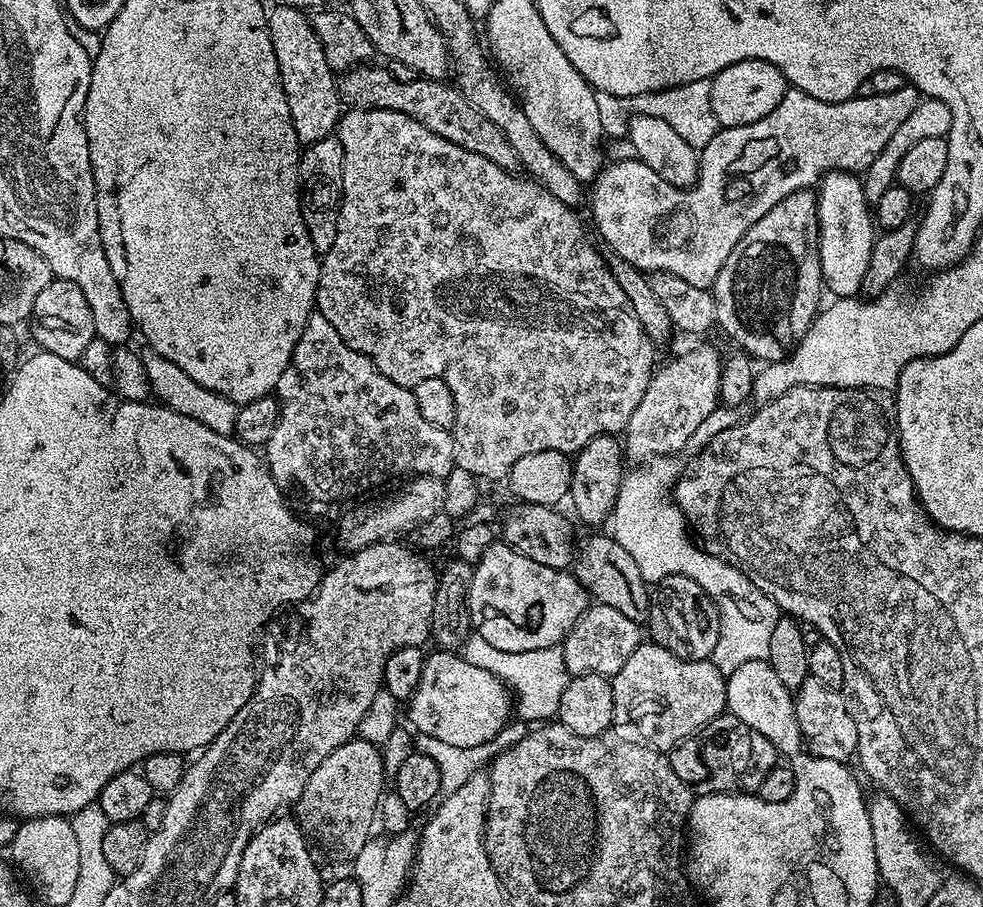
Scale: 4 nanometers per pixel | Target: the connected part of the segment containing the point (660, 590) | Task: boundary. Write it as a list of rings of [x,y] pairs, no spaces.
[[[668,574],[655,585],[648,609],[646,632],[652,635],[649,636],[651,643],[660,644],[678,658],[707,660],[718,643],[720,615],[710,593],[702,590],[694,578]]]

